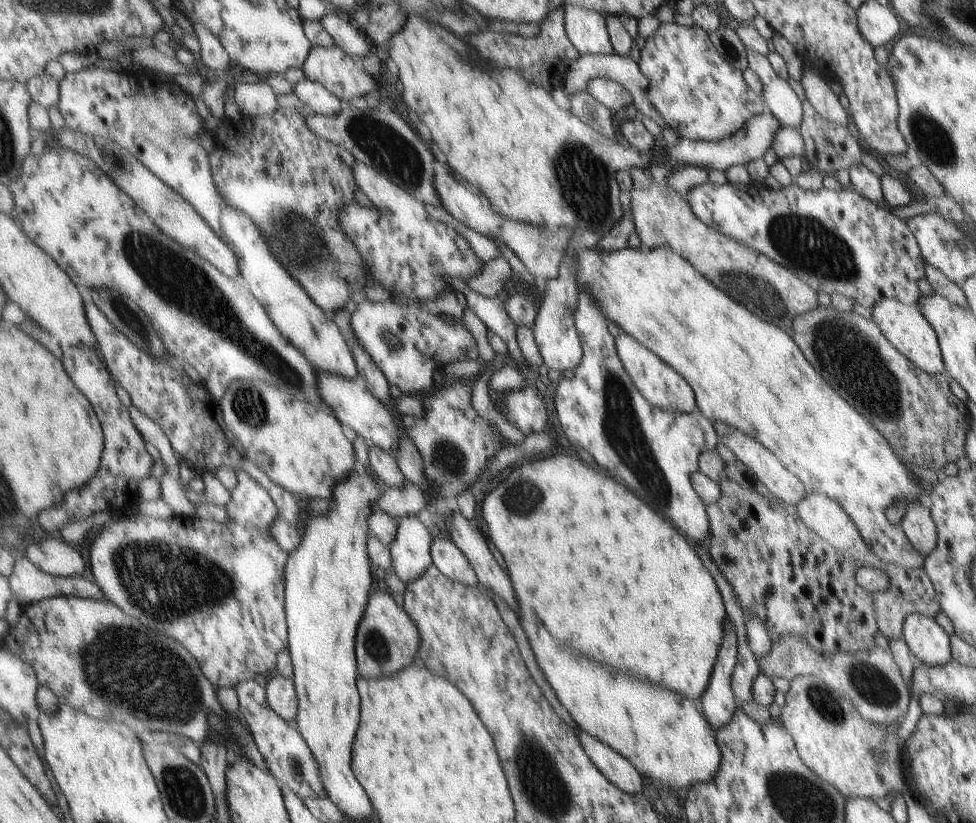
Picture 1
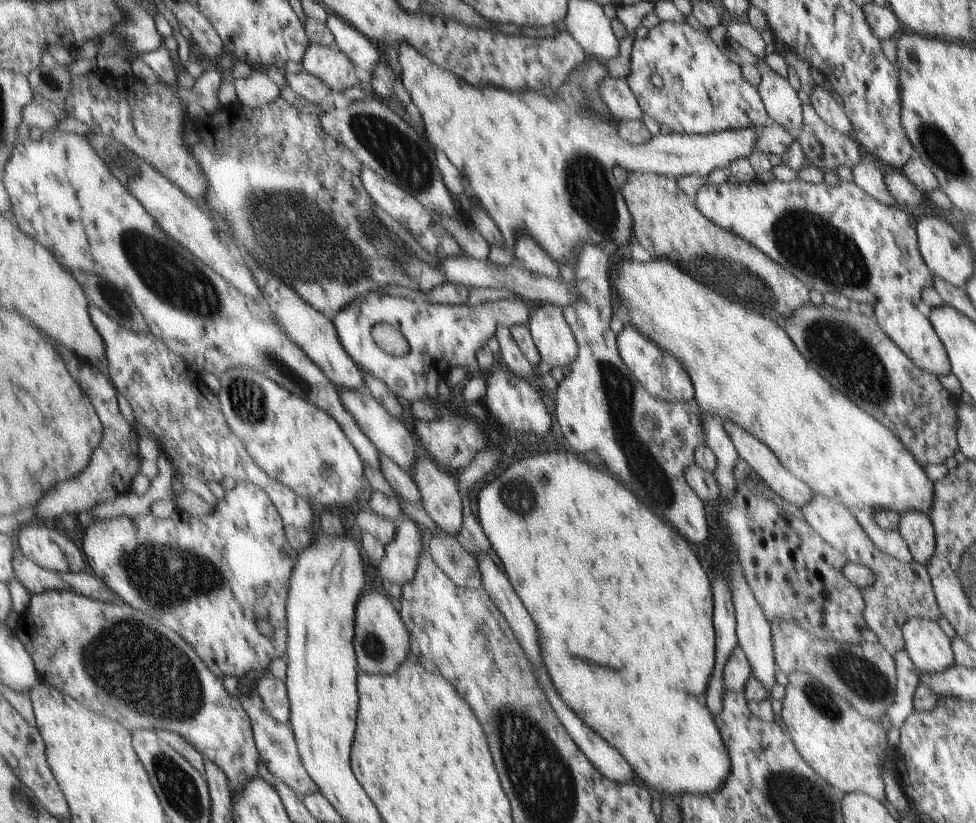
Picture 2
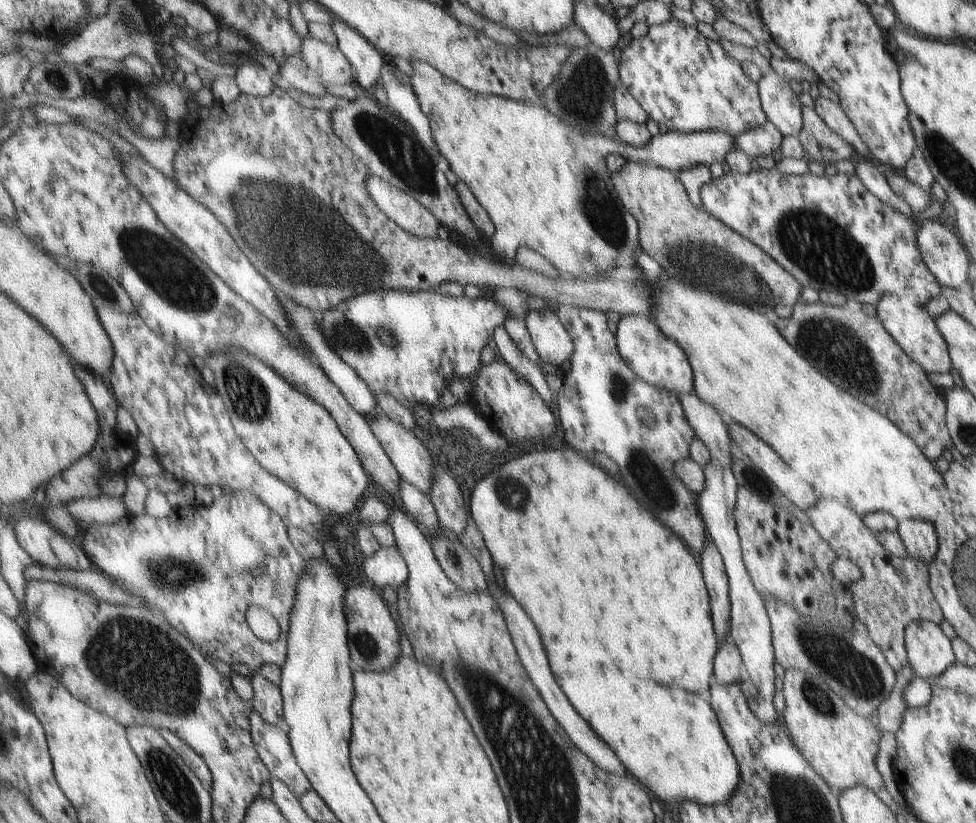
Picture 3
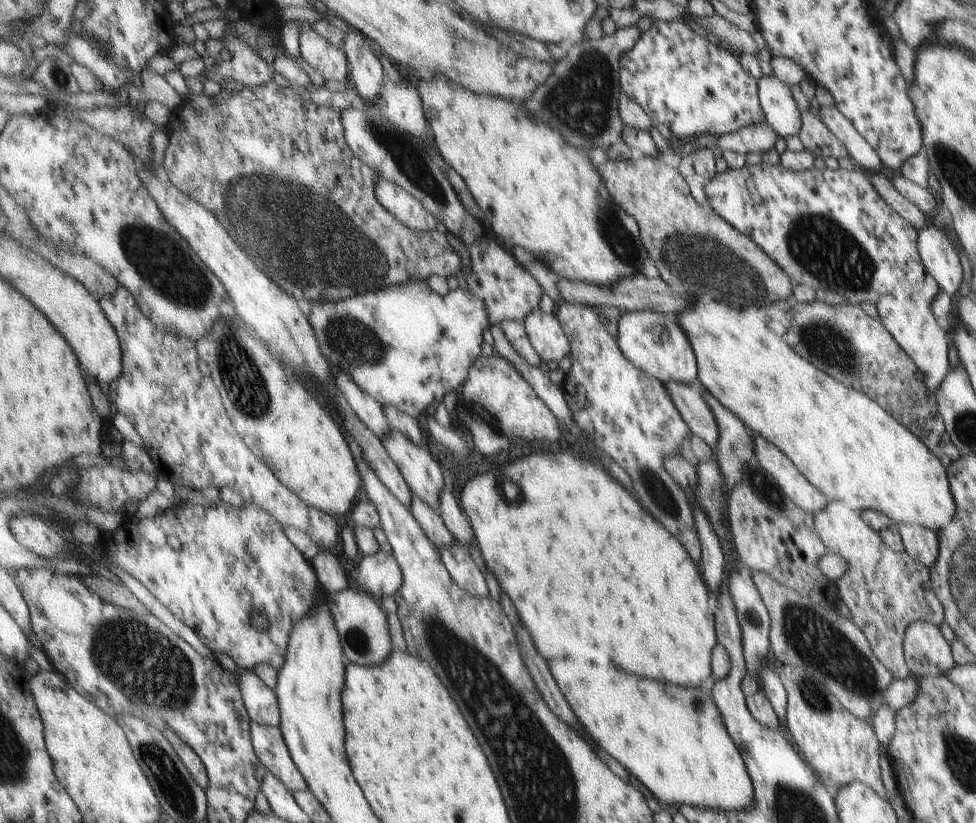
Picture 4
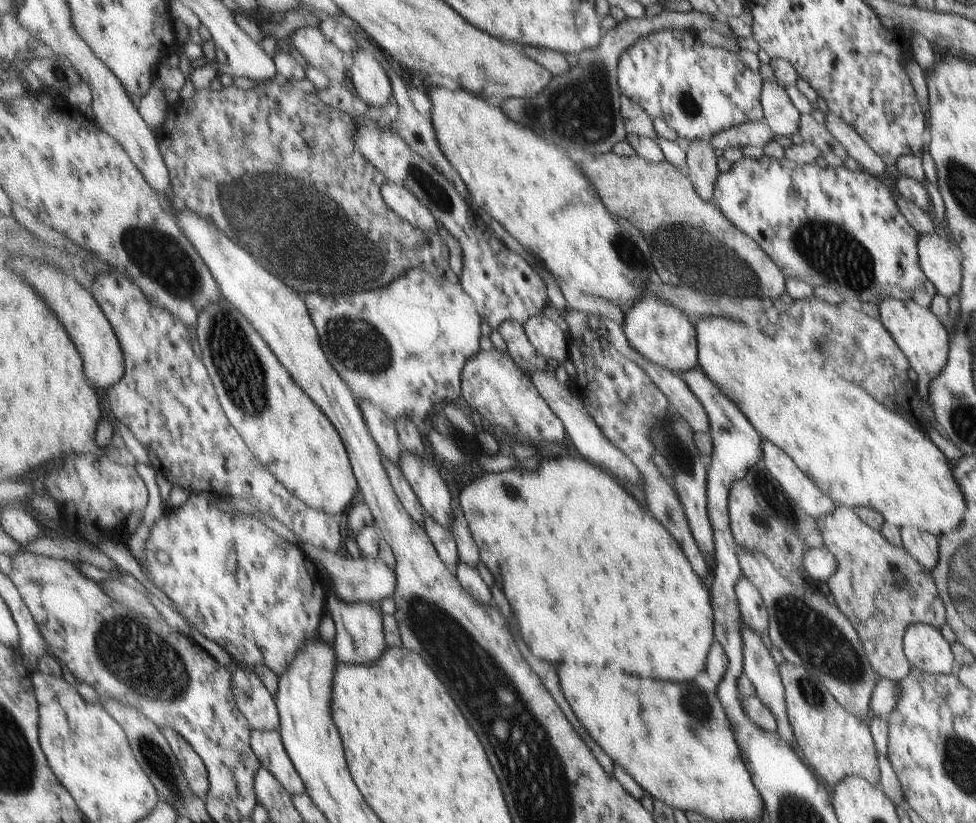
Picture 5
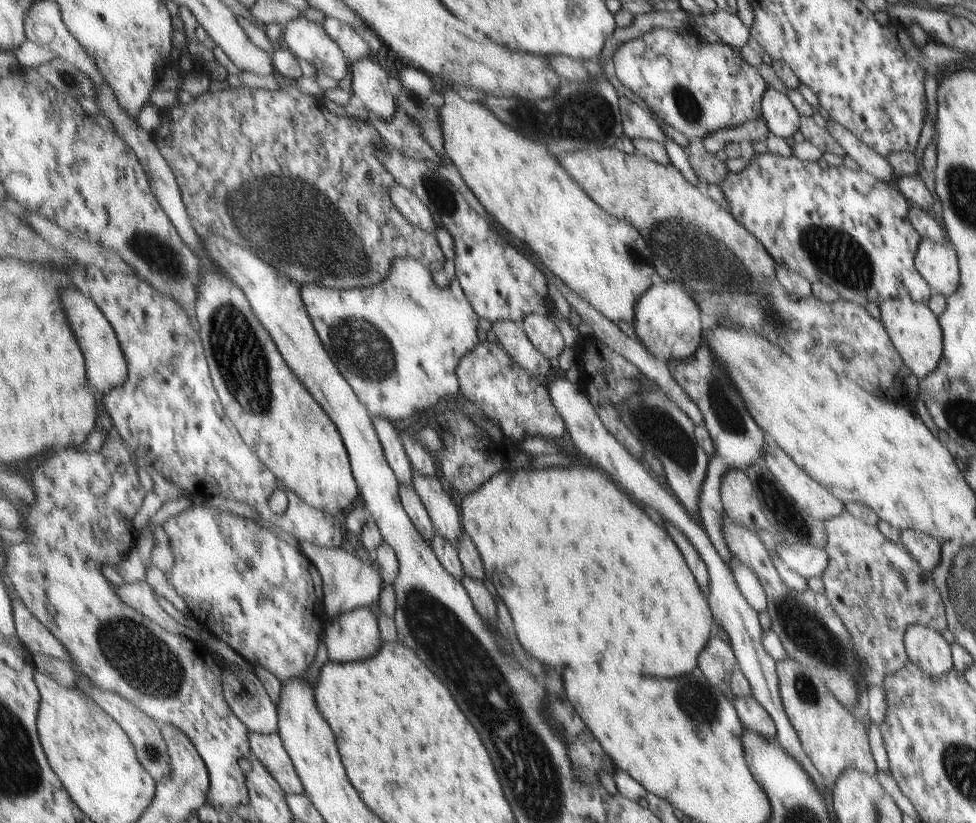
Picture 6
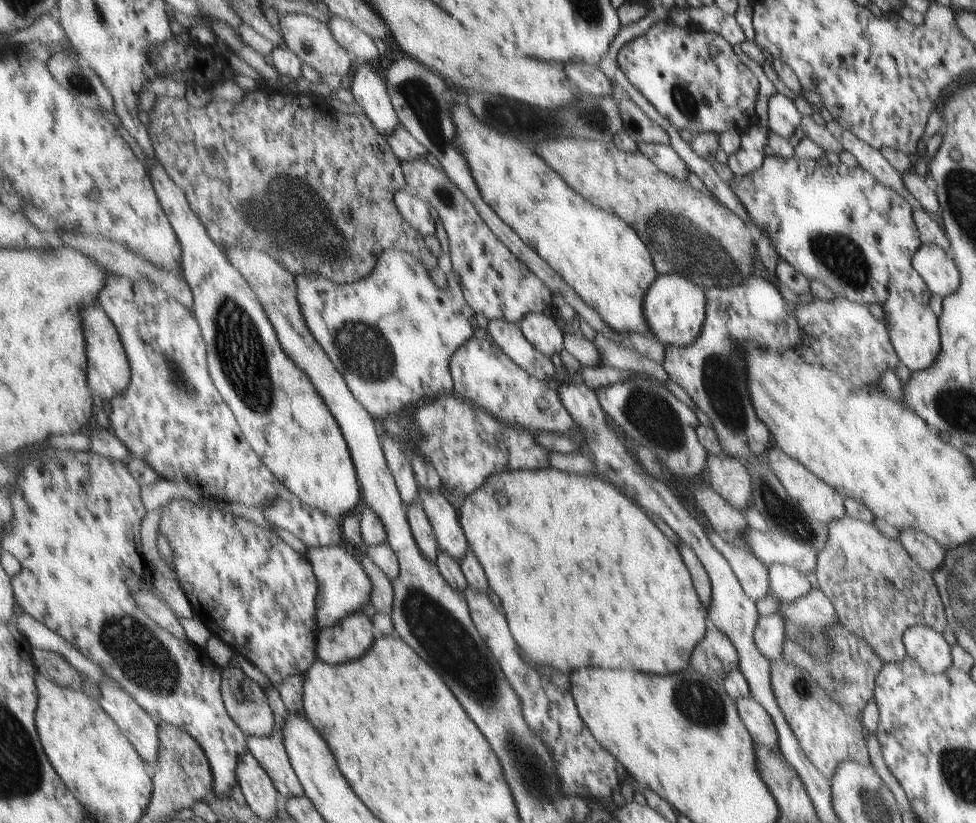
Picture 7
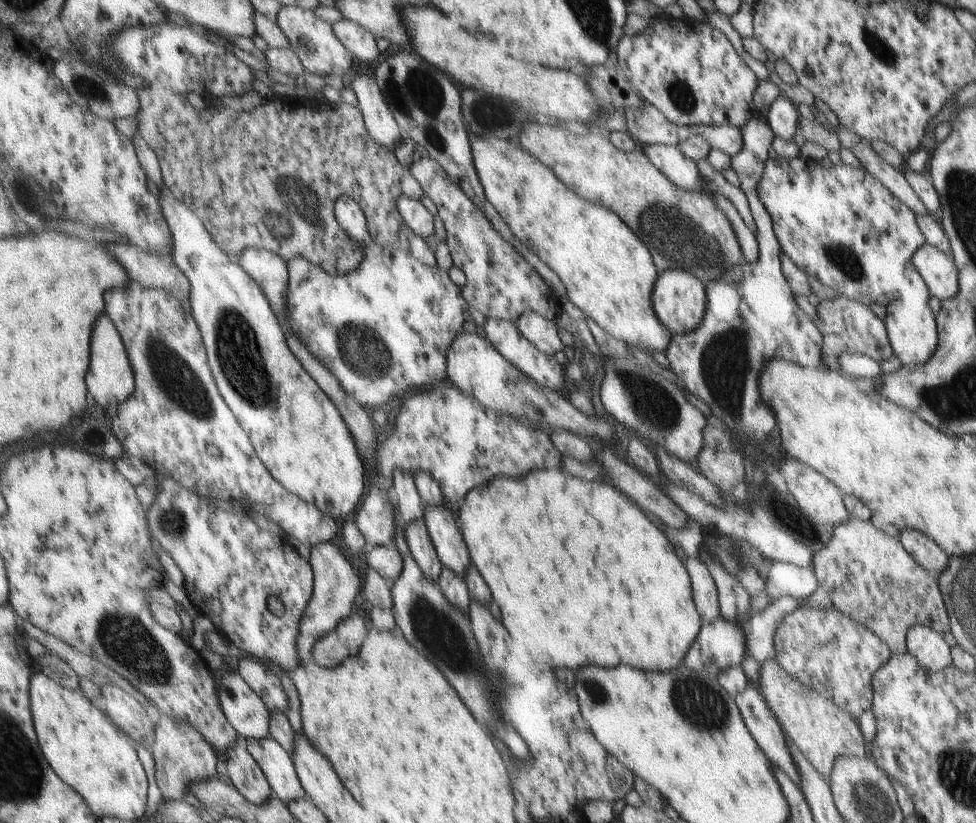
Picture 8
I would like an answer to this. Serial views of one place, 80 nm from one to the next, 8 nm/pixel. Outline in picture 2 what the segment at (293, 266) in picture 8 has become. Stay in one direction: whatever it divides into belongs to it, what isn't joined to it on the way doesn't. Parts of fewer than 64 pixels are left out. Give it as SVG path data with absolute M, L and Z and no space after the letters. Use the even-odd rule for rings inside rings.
M375 291L353 299L332 321L336 324L344 347L365 375L377 375L397 396L409 402L431 399L436 404L441 398L437 396L439 380L445 372L449 372L449 368L466 366L472 376L479 366L477 350L481 350L489 338L496 334L499 325L513 328L529 324L534 307L528 305L530 302L527 301L517 296L514 299L487 301L476 307L447 306L393 298ZM375 324L391 324L395 329L401 328L411 344L411 350L405 356L391 356L383 352L373 338Z

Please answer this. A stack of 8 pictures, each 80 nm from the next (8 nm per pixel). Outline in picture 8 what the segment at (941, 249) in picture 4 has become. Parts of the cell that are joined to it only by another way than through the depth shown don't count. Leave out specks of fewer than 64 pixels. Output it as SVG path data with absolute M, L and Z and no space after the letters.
M925 242L912 254L912 265L924 279L928 292L940 301L952 299L957 292L957 270L953 261L941 249Z

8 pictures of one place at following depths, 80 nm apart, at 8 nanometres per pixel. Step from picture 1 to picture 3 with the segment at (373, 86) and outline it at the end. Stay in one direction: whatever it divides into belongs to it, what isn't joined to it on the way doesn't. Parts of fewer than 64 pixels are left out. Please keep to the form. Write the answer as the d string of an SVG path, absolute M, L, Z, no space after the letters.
M306 36L301 57L326 84L350 84L355 82L352 61L338 45Z

